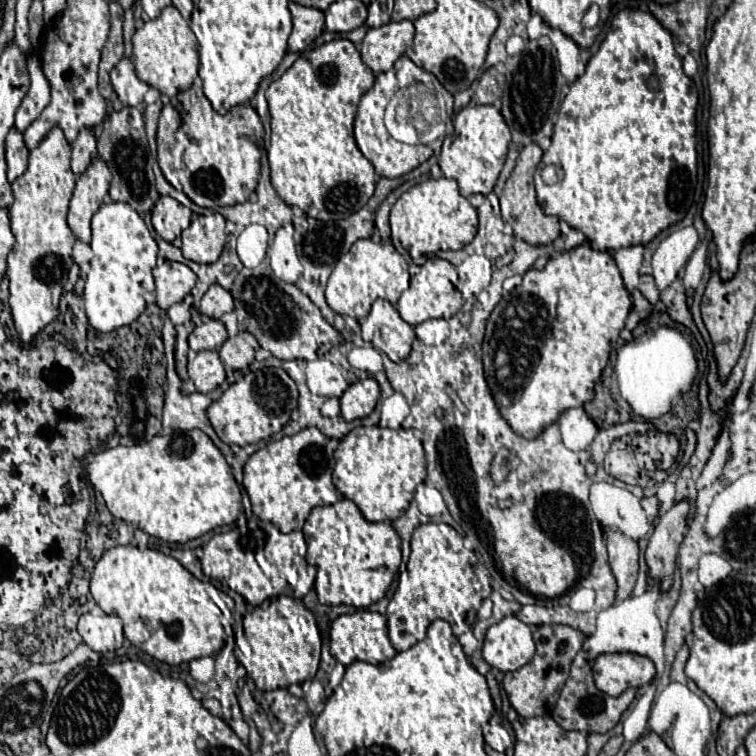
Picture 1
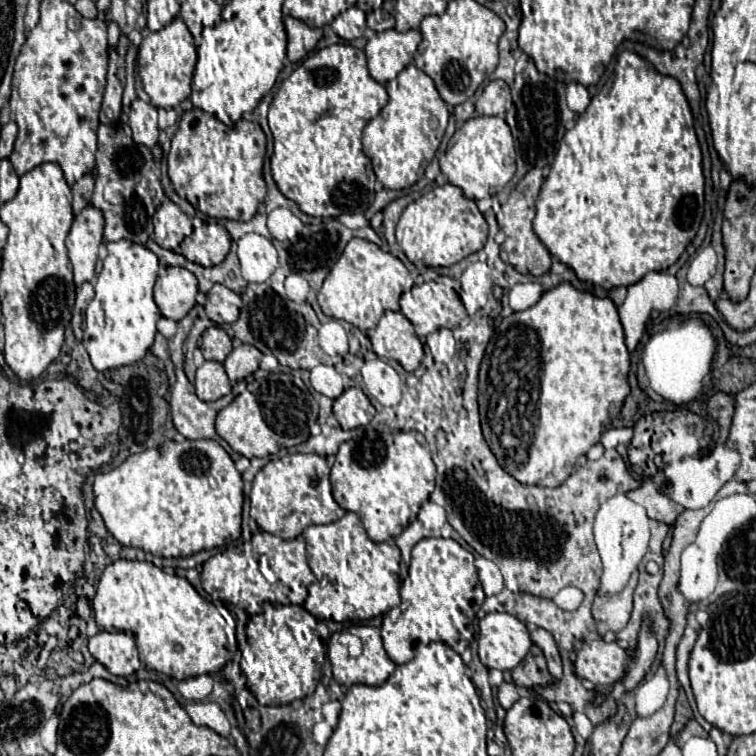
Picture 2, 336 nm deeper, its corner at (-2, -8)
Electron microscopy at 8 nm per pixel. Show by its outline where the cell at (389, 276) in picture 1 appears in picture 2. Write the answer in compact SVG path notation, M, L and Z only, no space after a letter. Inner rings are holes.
M353 238L349 240L343 254L325 278L323 288L319 292L319 306L323 314L337 320L345 320L367 332L377 326L383 312L399 310L399 298L404 291L411 290L414 284L414 277L399 258L389 252L383 252L377 244L369 240Z

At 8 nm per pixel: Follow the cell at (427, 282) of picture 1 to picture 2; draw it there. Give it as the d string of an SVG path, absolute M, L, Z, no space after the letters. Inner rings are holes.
M433 280L405 292L401 312L411 320L419 338L439 328L455 328L467 316L459 294L451 286Z

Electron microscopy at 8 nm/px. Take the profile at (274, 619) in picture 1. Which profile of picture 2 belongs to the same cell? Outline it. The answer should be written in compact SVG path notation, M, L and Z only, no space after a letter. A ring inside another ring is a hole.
M265 604L263 612L251 616L246 624L247 638L237 639L238 648L242 654L240 668L247 679L247 688L263 706L279 706L291 704L297 698L305 698L315 692L315 686L321 676L321 666L326 658L324 642L315 636L313 628L317 620L303 610L301 606L279 606L279 604Z

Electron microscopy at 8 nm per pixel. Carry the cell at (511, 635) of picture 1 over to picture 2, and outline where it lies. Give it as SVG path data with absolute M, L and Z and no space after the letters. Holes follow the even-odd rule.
M491 612L479 620L477 642L481 662L497 670L513 670L533 646L527 626L501 612Z

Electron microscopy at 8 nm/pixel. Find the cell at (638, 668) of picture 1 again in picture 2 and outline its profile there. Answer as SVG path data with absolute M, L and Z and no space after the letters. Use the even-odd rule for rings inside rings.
M591 640L583 642L573 662L575 676L593 682L595 686L611 686L623 678L627 652L617 642Z

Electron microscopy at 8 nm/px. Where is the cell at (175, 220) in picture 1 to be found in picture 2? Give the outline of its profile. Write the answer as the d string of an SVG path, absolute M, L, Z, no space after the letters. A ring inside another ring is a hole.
M171 200L163 202L153 216L153 239L165 250L179 250L185 236L193 232L192 220Z

